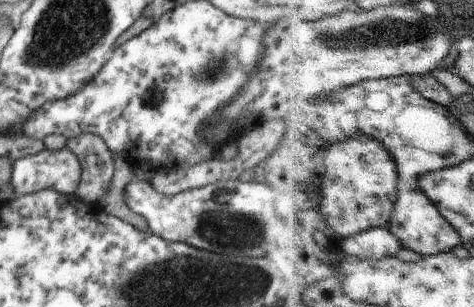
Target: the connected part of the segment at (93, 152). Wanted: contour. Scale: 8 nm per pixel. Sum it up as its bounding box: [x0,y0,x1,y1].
[67,133,113,203]

